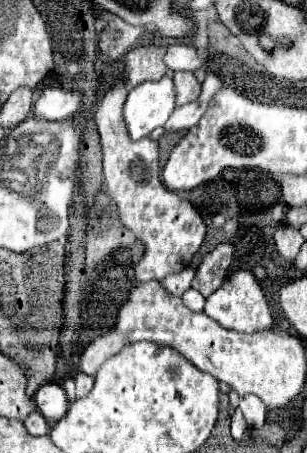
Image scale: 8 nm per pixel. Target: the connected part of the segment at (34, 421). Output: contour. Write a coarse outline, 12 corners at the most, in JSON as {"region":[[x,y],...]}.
{"region":[[37,410],[23,424],[33,436],[49,434],[47,420]]}

